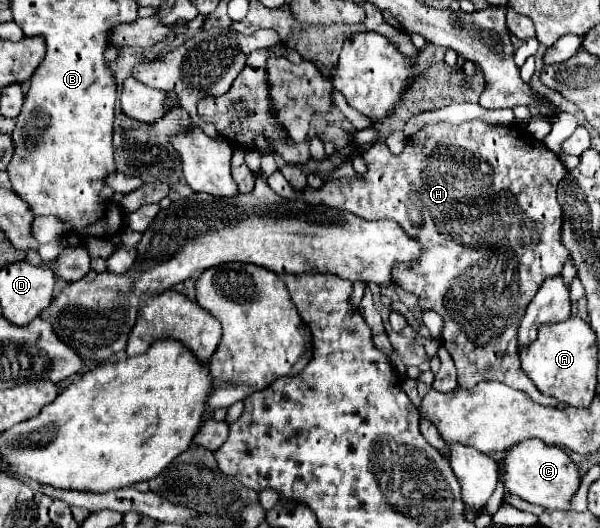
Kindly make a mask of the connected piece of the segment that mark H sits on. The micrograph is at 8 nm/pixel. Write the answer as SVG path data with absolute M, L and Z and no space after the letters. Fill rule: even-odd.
M475 120L459 126L449 122L425 124L407 140L405 150L399 156L391 154L389 148L377 140L363 150L363 158L367 164L365 174L325 182L319 190L307 188L297 192L279 170L273 172L267 182L273 192L287 200L303 200L315 206L325 204L365 220L395 220L409 238L421 244L421 256L415 262L395 264L391 276L399 288L419 298L421 308L435 310L443 318L445 326L441 340L455 362L461 388L497 380L525 392L541 406L567 408L565 402L557 402L533 386L521 368L517 352L517 326L527 304L547 278L561 274L563 262L569 256L559 238L563 218L555 190L559 180L567 174L559 156L525 130Z

